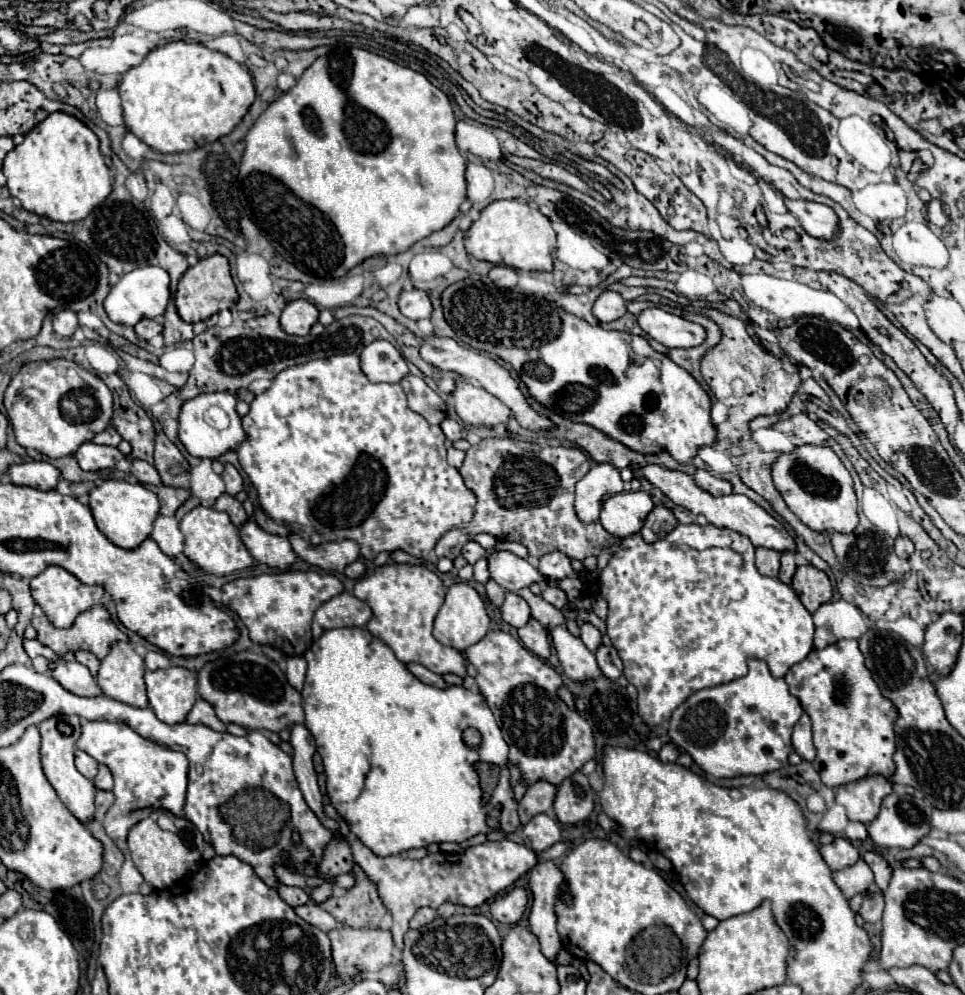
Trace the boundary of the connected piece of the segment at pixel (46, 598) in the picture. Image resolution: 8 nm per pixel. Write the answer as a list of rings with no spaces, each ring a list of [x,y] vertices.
[[[50,566],[44,572],[40,572],[38,576],[34,576],[30,580],[30,592],[32,592],[34,602],[44,610],[50,624],[56,628],[70,628],[74,624],[76,616],[90,610],[104,594],[104,590],[100,586],[86,586],[76,576],[72,576],[70,572],[66,572],[60,566]]]

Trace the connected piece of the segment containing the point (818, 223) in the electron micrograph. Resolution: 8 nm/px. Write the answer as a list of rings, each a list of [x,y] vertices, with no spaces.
[[[784,200],[786,208],[798,218],[800,226],[806,230],[808,236],[818,240],[834,240],[840,232],[838,216],[832,208],[808,200]]]

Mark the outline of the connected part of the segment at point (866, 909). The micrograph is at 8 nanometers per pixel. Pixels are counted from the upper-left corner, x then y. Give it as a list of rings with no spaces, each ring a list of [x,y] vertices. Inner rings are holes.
[[[866,892],[858,914],[866,922],[880,922],[882,910],[884,910],[884,898],[882,898],[882,894],[880,892]]]

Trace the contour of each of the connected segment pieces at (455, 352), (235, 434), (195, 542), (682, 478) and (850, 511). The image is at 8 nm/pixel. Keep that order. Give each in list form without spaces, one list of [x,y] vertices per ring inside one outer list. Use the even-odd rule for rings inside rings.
[[[428,336],[428,338],[424,338],[422,344],[420,344],[420,356],[422,356],[428,364],[432,364],[434,368],[438,368],[438,370],[456,372],[456,374],[460,374],[460,376],[466,378],[466,380],[478,382],[484,390],[488,390],[488,392],[494,394],[498,400],[502,400],[502,402],[512,410],[512,416],[514,416],[524,428],[540,430],[540,432],[546,432],[548,428],[552,428],[552,422],[550,422],[548,418],[540,416],[536,410],[532,410],[532,408],[524,402],[524,396],[522,396],[522,392],[518,390],[516,380],[510,376],[510,372],[504,370],[502,366],[498,366],[492,358],[480,354],[478,350],[468,348],[468,346],[460,346],[460,344],[456,344],[456,340],[446,338],[446,336]]]
[[[230,392],[202,394],[202,396],[196,396],[194,400],[188,400],[182,406],[178,424],[180,424],[180,428],[178,428],[180,442],[184,444],[188,454],[196,456],[196,458],[214,460],[214,458],[222,456],[228,450],[236,450],[236,446],[242,440],[246,440],[246,434],[242,430],[242,420],[236,412],[236,398]]]
[[[198,506],[182,518],[180,530],[184,534],[184,554],[188,556],[190,562],[194,562],[206,574],[230,576],[238,570],[246,570],[248,566],[252,566],[254,558],[244,548],[240,536],[238,536],[238,528],[230,522],[226,512],[218,512],[214,508]]]
[[[644,466],[640,468],[642,474],[656,486],[660,488],[674,504],[690,510],[692,514],[704,514],[706,520],[718,528],[730,528],[738,534],[744,534],[752,540],[752,544],[758,548],[768,548],[768,550],[776,550],[776,552],[796,552],[796,542],[794,538],[788,534],[788,530],[782,526],[782,522],[778,522],[774,516],[770,516],[762,506],[758,506],[756,502],[752,502],[750,498],[742,496],[742,494],[728,494],[728,496],[712,496],[706,490],[702,490],[692,476],[684,474],[684,472],[674,472],[668,468],[660,468],[660,466]]]
[[[798,446],[794,452],[782,454],[772,468],[776,490],[782,494],[788,508],[816,532],[848,534],[858,526],[858,506],[852,486],[852,476],[840,458],[826,446]]]

